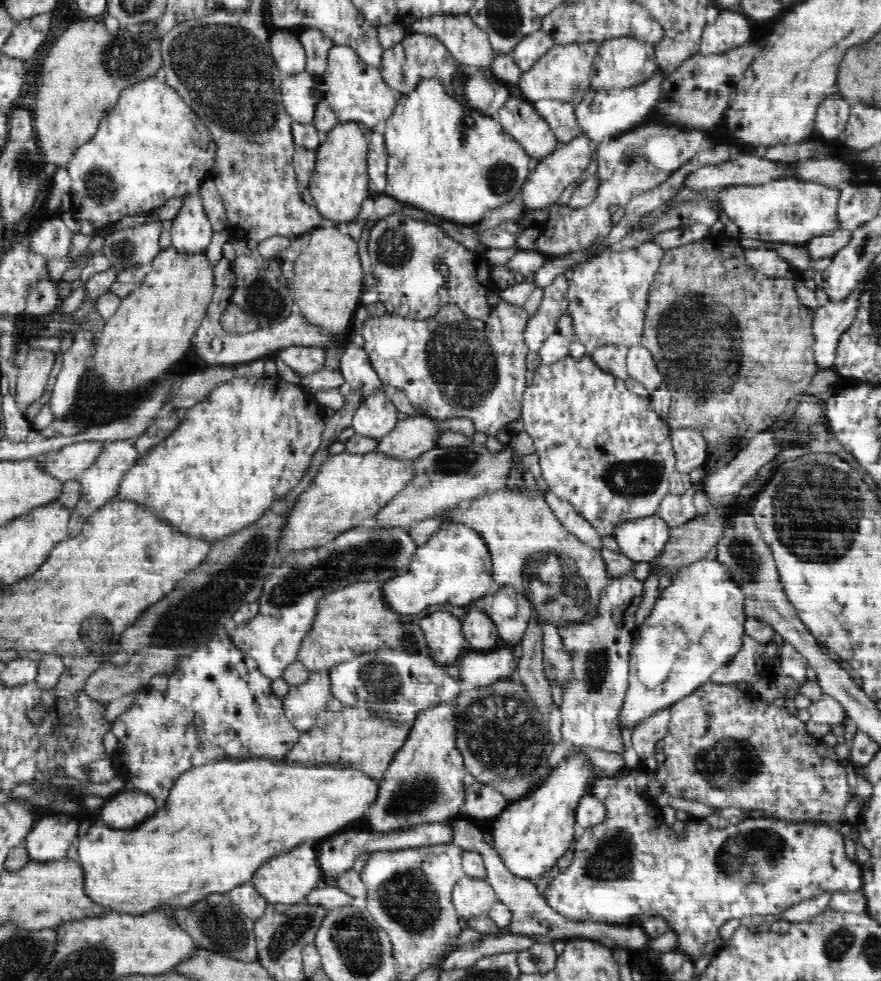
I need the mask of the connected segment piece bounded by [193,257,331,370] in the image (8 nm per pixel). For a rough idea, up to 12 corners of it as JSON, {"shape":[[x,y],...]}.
{"shape":[[232,261],[215,265],[216,292],[194,335],[198,369],[265,359],[292,345],[328,345],[294,301],[284,320],[244,335],[225,330]]}

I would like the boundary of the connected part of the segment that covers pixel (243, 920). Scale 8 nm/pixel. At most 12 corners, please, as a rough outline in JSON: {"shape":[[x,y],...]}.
{"shape":[[230,892],[174,904],[202,950],[257,960],[255,920]]}

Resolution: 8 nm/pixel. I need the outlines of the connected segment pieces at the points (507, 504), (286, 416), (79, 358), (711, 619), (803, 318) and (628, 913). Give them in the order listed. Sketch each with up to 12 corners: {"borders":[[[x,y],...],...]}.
{"borders":[[[494,491],[444,516],[486,536],[499,586],[560,629],[615,579],[546,497]],[[226,378],[118,497],[218,540],[320,446],[301,383]],[[88,335],[63,354],[47,403],[55,419],[70,412],[91,369]],[[683,567],[633,637],[622,728],[742,650],[746,597]],[[665,250],[641,344],[709,469],[820,370],[800,274]],[[632,771],[540,895],[571,922],[666,918],[691,960],[731,918],[863,890],[825,825],[688,819]]]}

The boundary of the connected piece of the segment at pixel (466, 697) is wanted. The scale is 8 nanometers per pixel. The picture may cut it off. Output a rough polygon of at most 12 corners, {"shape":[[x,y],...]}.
{"shape":[[520,682],[450,703],[465,774],[526,796],[553,747]]}

